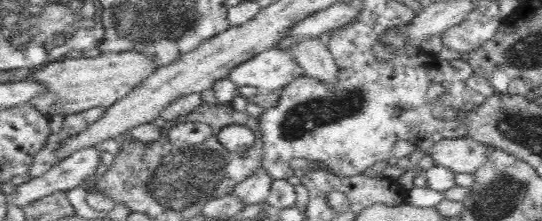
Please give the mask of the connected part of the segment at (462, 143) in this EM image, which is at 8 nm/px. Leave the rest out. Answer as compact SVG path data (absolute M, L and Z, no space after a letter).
M443 138L438 142L434 142L434 146L428 150L428 155L432 159L434 166L444 168L452 174L467 173L472 174L478 167L482 167L485 161L486 150L490 148L483 143L475 142L470 138Z

